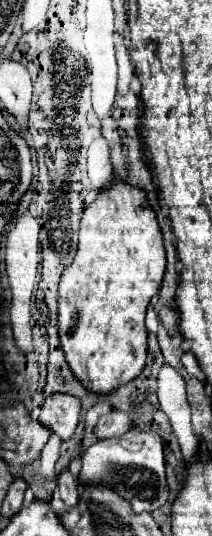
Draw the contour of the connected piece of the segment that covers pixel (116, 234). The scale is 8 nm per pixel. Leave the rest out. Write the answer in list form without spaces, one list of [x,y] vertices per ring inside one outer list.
[[[118,178],[114,180],[114,184],[104,190],[104,192],[98,192],[96,200],[92,202],[92,206],[88,206],[82,214],[82,222],[80,222],[80,242],[78,242],[78,252],[72,260],[70,266],[66,266],[64,274],[62,274],[62,280],[60,280],[60,286],[58,286],[58,338],[60,338],[60,346],[64,350],[64,358],[74,374],[76,380],[80,380],[80,384],[94,392],[94,394],[110,394],[114,392],[116,388],[128,384],[130,380],[138,378],[138,374],[142,374],[144,370],[144,364],[146,364],[146,354],[148,354],[148,332],[146,332],[146,326],[144,326],[144,316],[146,316],[146,310],[148,310],[148,304],[152,300],[152,296],[158,294],[160,286],[162,286],[162,278],[164,278],[164,272],[166,272],[166,250],[164,250],[164,240],[162,240],[162,232],[158,228],[158,222],[156,222],[156,214],[154,210],[148,206],[146,202],[146,194],[138,188],[132,188],[130,184],[126,182],[120,182]]]

